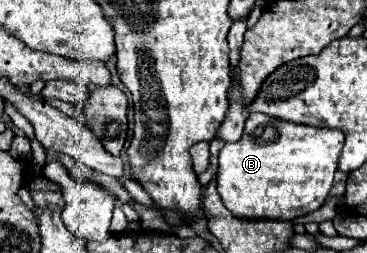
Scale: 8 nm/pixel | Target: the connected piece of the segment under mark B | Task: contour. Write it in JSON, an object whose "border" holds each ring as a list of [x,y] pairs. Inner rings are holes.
{"border":[[[250,114],[242,138],[226,144],[218,154],[218,194],[224,206],[240,220],[292,222],[324,204],[332,188],[342,146],[344,134],[340,130],[288,124],[266,114]]]}

